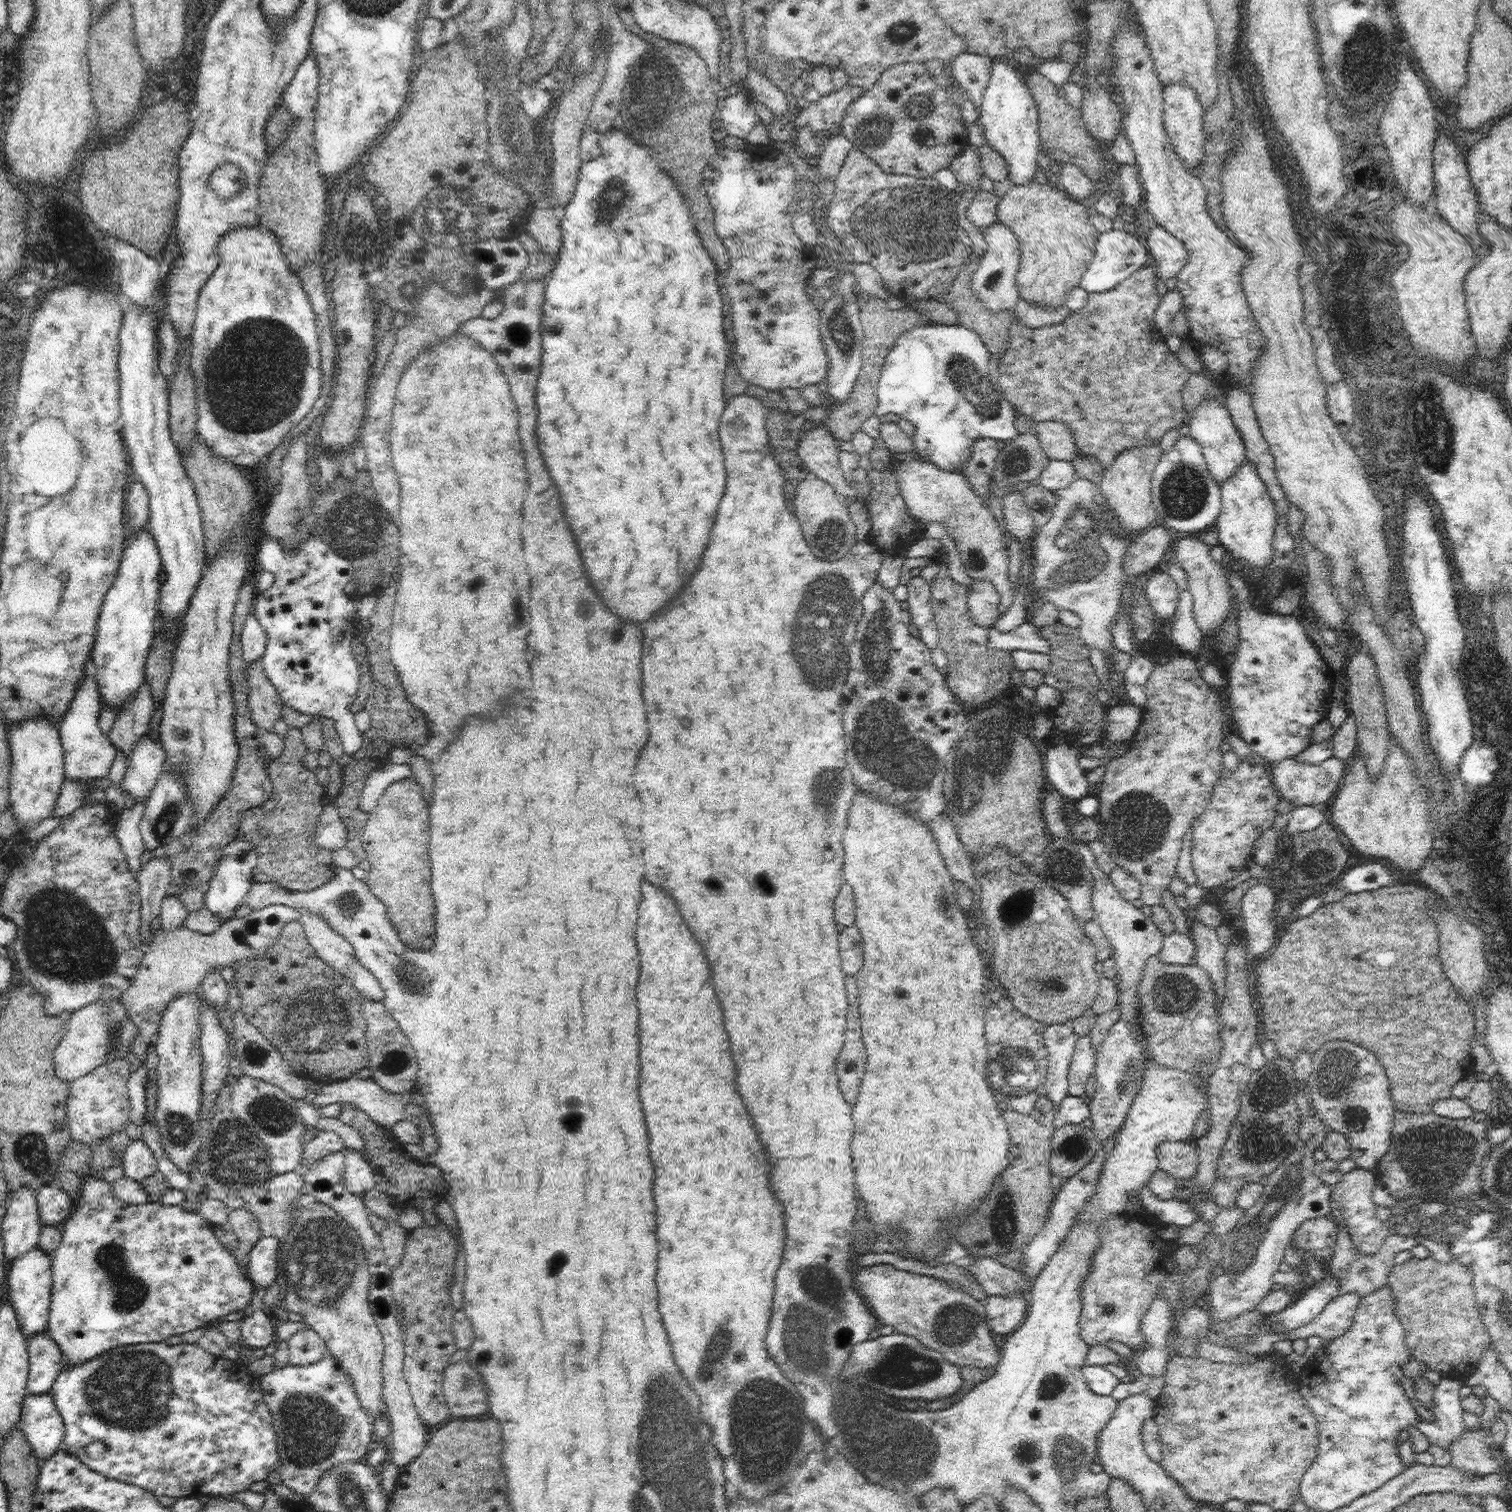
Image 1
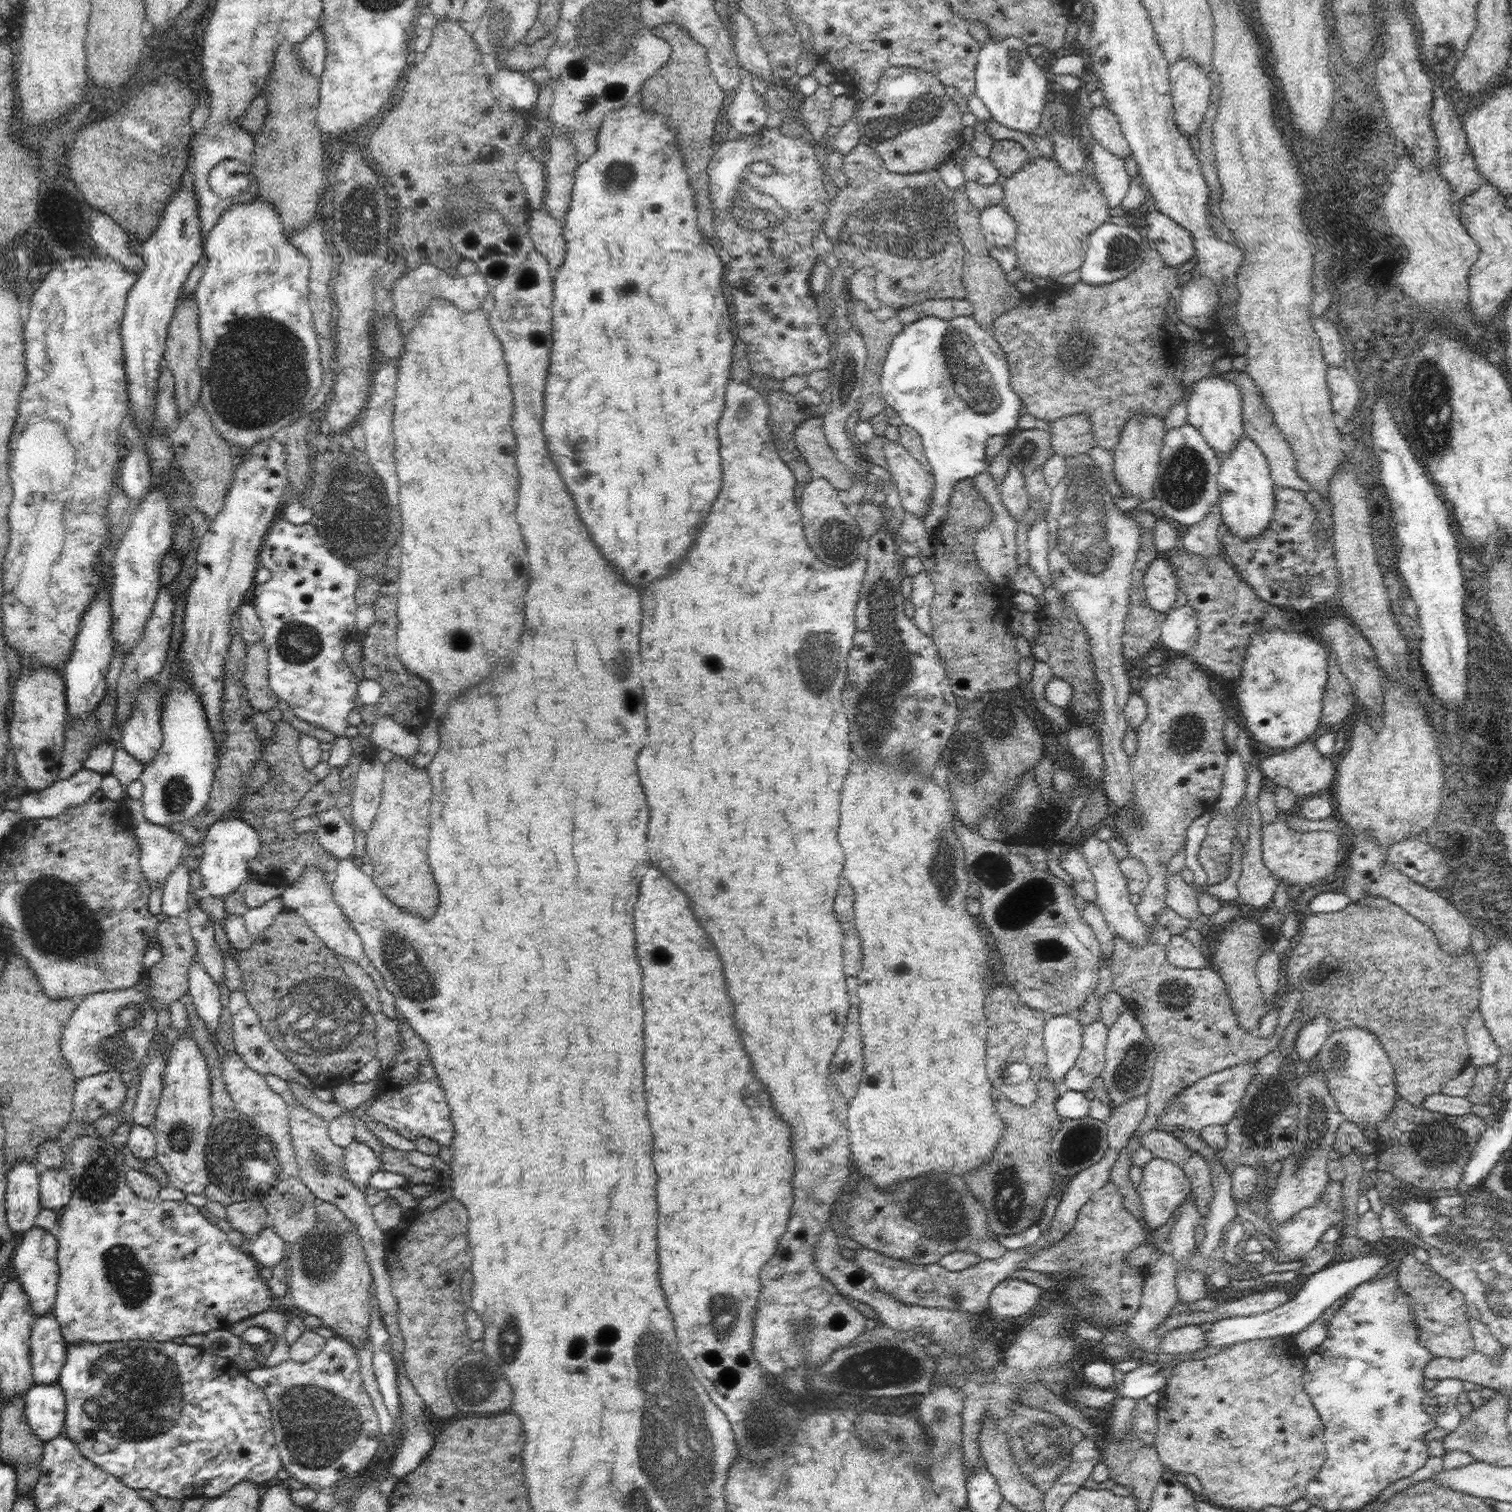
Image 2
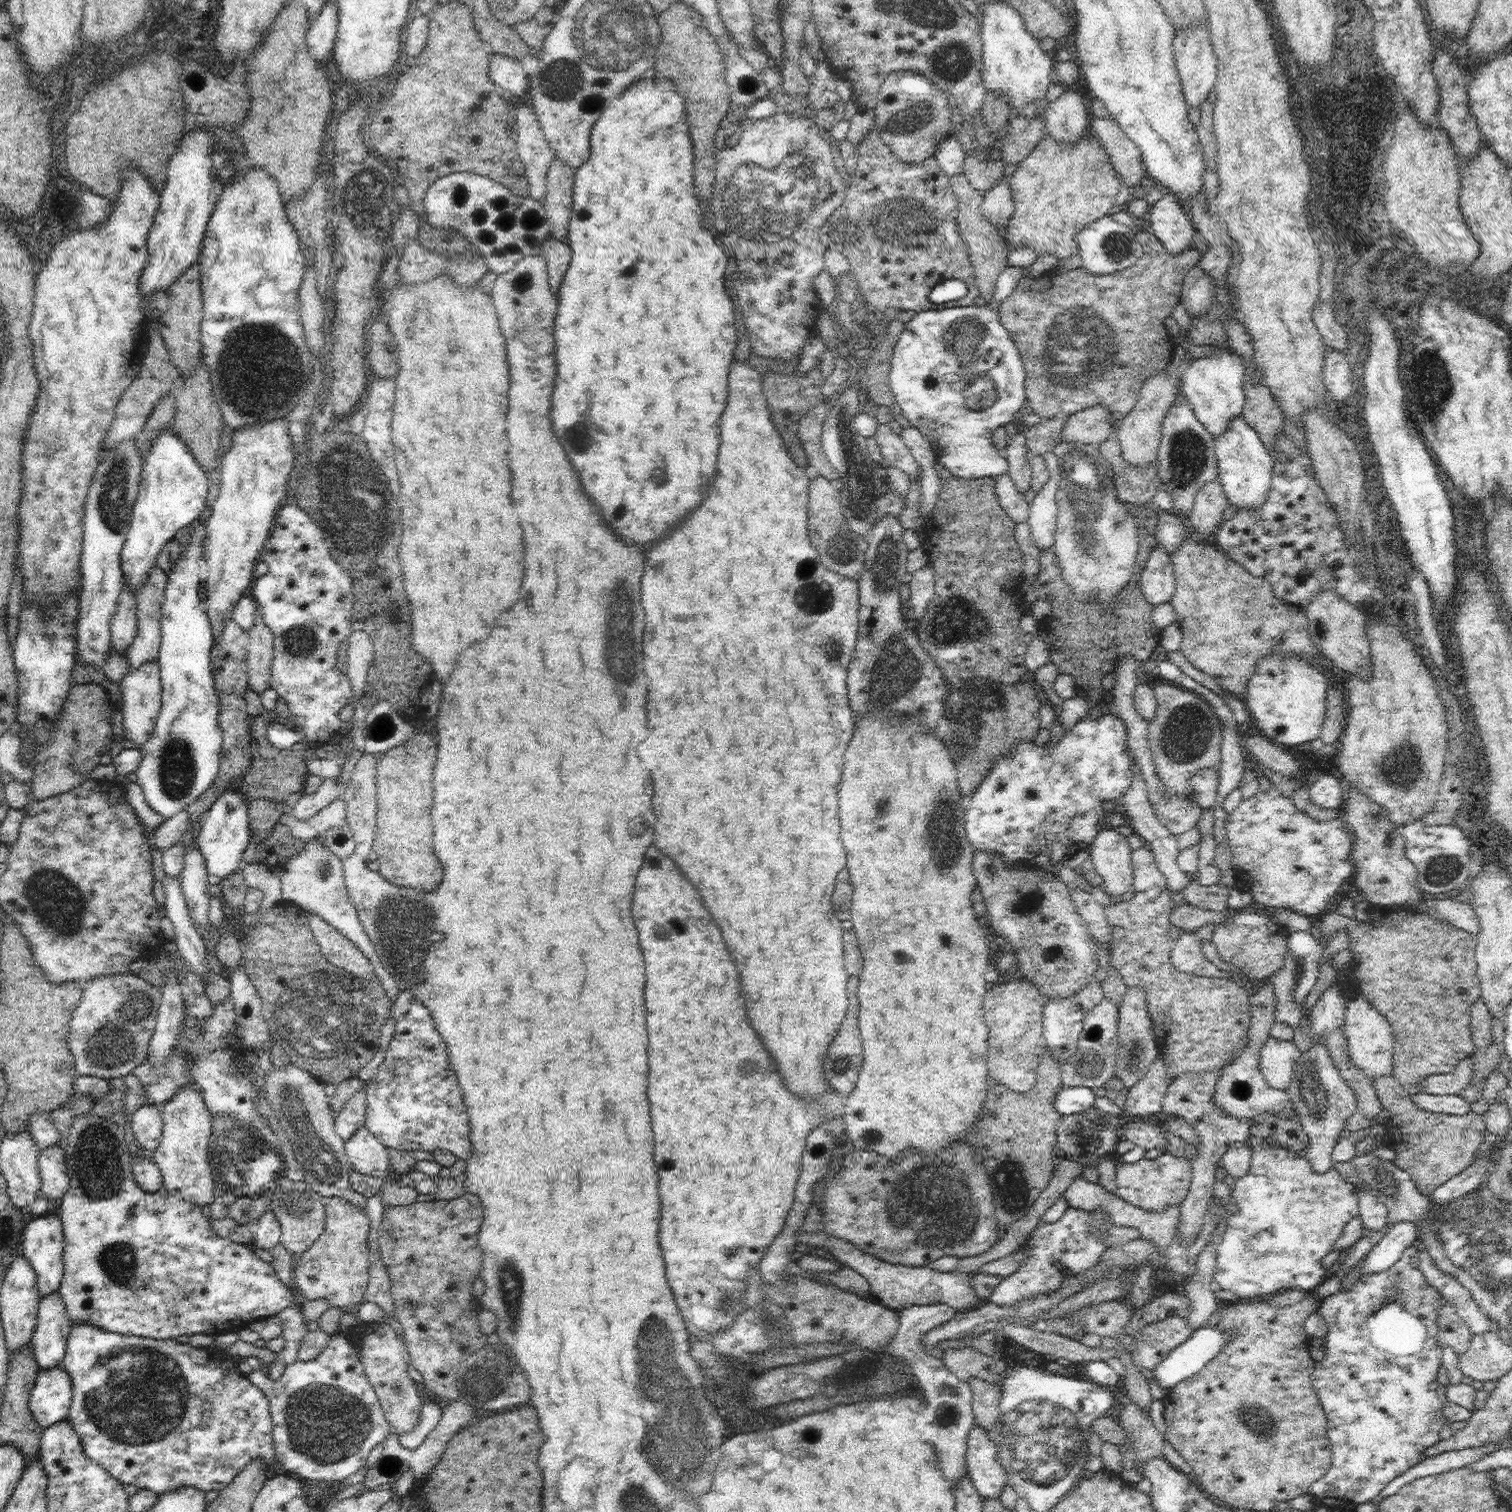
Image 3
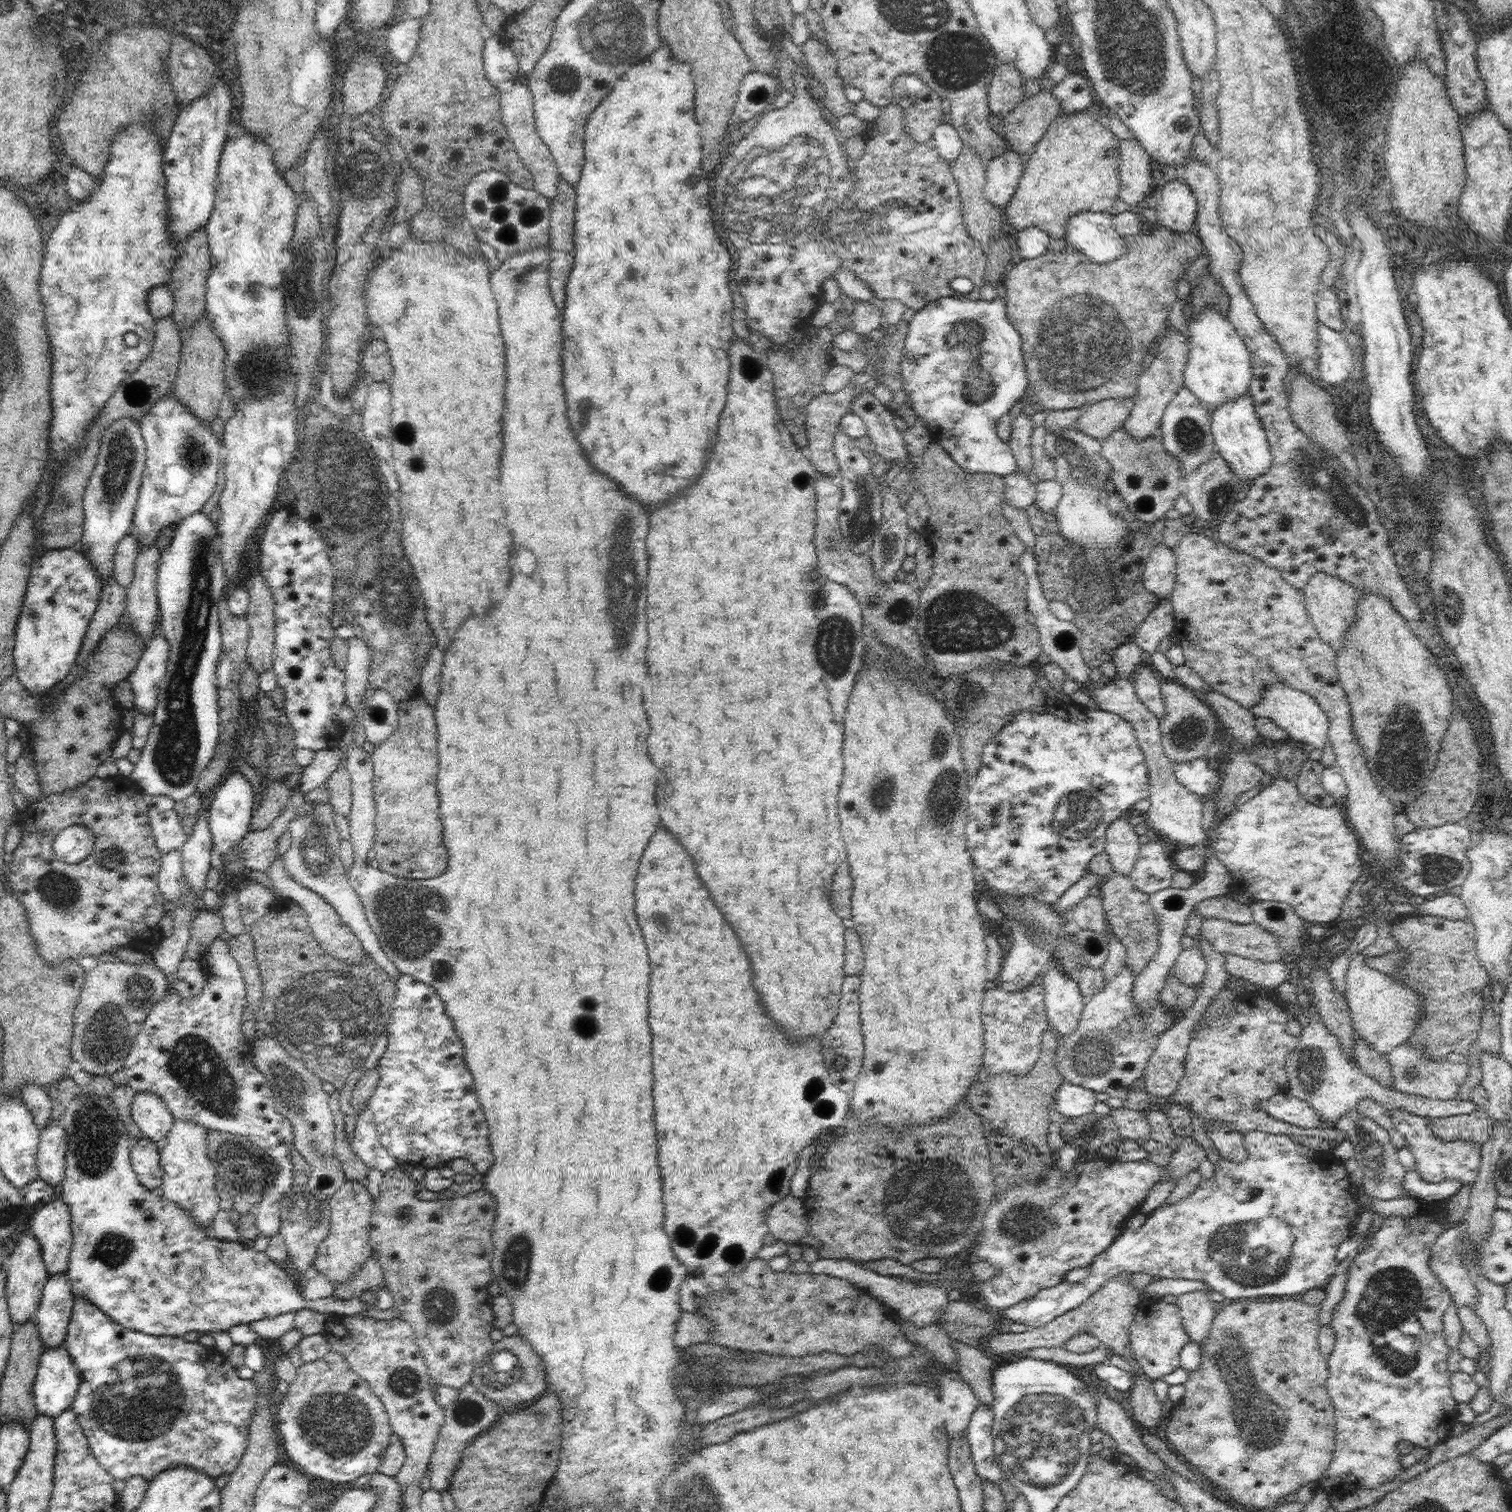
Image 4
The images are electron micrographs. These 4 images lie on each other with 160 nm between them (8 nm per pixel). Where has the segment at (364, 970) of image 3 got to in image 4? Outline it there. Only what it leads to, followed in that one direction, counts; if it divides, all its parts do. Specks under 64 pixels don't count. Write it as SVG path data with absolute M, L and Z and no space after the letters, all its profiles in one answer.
M281 856L278 857L269 868L264 870L264 873L268 873L270 880L273 882L273 886L279 890L280 896L288 897L305 910L309 927L320 943L320 947L326 951L326 954L344 963L348 963L348 965L360 965L360 963L364 963L366 953L362 945L360 945L360 941L352 932L352 929L348 928L348 926L341 921L341 918L336 914L334 908L332 908L322 896L305 886L300 886L300 884L291 877L291 874L286 872Z

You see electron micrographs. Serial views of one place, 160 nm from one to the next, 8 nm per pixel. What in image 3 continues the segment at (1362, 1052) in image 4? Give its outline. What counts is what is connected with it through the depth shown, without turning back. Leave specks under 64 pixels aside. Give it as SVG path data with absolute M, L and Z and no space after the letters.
M1374 1079L1374 1085L1381 1106L1389 1112L1383 1146L1394 1150L1396 1166L1410 1174L1422 1194L1431 1196L1435 1188L1470 1166L1488 1131L1483 1115L1474 1111L1455 1115L1417 1108L1397 1079Z

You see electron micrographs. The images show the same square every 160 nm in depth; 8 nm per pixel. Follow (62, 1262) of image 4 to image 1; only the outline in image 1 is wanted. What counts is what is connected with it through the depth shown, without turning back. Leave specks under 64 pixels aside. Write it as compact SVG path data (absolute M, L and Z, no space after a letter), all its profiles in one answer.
M40 1246L34 1247L26 1254L15 1258L9 1265L8 1300L14 1307L16 1320L26 1337L32 1337L39 1332L47 1330L49 1323L49 1304L51 1301L51 1286L53 1283L51 1273L51 1257Z

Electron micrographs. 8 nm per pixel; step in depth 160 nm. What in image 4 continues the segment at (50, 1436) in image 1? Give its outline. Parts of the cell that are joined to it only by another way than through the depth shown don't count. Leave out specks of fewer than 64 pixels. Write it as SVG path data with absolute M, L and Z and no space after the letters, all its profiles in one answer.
M64 1344L58 1348L46 1347L34 1381L33 1394L37 1412L46 1416L60 1416L74 1402L79 1389L80 1377Z

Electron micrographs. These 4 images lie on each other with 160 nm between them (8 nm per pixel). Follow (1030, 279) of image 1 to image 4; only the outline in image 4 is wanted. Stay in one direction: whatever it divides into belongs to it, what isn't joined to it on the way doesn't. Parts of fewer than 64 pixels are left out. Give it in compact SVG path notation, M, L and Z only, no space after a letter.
M1080 110L1072 114L1059 114L1042 139L1036 143L1034 152L1025 159L1023 173L1017 192L1004 208L1004 219L1012 232L1035 226L1045 232L1050 239L1067 238L1066 225L1071 216L1079 212L1107 212L1118 201L1121 180L1119 173L1119 140L1104 128L1099 121L1100 110Z

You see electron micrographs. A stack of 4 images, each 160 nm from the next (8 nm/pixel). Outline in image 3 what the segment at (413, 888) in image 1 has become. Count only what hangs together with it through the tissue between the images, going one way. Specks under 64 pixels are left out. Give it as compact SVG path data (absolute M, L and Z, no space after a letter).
M424 717L413 724L413 737L386 751L377 761L377 833L372 849L380 863L378 871L388 882L408 889L434 892L442 880L442 866L432 850L430 820L437 737L432 736L432 730L425 730Z

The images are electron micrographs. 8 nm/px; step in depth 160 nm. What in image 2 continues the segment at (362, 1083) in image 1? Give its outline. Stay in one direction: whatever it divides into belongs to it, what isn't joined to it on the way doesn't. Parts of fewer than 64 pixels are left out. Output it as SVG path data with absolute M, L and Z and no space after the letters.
M399 1016L398 1023L402 1033L402 1050L397 1052L393 1067L384 1077L379 1077L380 1085L378 1085L374 1096L376 1101L370 1105L364 1116L371 1116L373 1121L396 1130L400 1136L414 1142L419 1136L434 1139L440 1145L436 1158L450 1165L452 1151L449 1144L454 1136L454 1127L450 1120L450 1107L447 1105L444 1090L440 1087L440 1081L438 1081L438 1075L432 1064L426 1043L416 1036L408 1019Z

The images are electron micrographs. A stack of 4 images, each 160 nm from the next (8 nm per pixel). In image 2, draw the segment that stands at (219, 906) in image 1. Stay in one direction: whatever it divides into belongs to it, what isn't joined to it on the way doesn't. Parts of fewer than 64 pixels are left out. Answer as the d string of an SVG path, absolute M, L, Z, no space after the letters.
M234 813L210 826L201 847L204 857L197 870L202 875L210 894L220 897L232 894L252 877L249 864L253 858L256 858L261 847L261 840L258 831L242 820L238 813Z

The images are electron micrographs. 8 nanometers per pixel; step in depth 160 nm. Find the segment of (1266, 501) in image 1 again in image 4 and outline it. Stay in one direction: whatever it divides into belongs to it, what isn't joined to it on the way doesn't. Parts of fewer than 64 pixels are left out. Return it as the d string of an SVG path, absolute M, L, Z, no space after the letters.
M1251 394L1239 396L1221 404L1211 413L1211 433L1215 448L1219 455L1228 463L1232 473L1242 484L1252 484L1258 477L1266 475L1272 467L1272 453L1269 449L1266 431L1258 413L1254 410Z

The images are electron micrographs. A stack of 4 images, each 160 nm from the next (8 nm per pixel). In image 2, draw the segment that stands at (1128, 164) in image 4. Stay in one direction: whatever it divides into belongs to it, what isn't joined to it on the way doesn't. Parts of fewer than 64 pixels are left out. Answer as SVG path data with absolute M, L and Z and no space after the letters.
M1108 104L1094 107L1088 116L1089 129L1094 139L1122 160L1131 154L1131 148L1121 132L1119 118Z

